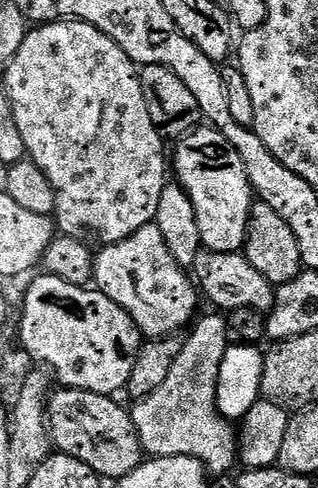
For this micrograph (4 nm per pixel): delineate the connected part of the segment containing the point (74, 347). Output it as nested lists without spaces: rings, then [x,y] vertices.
[[[47,273],[37,274],[36,277],[36,283],[30,284],[24,295],[24,313],[18,326],[18,342],[22,351],[32,361],[47,368],[61,388],[73,387],[110,396],[115,396],[116,391],[123,392],[130,381],[130,369],[134,369],[142,342],[140,330],[126,309],[110,301],[110,297],[98,289],[70,285],[70,281],[62,281]]]

